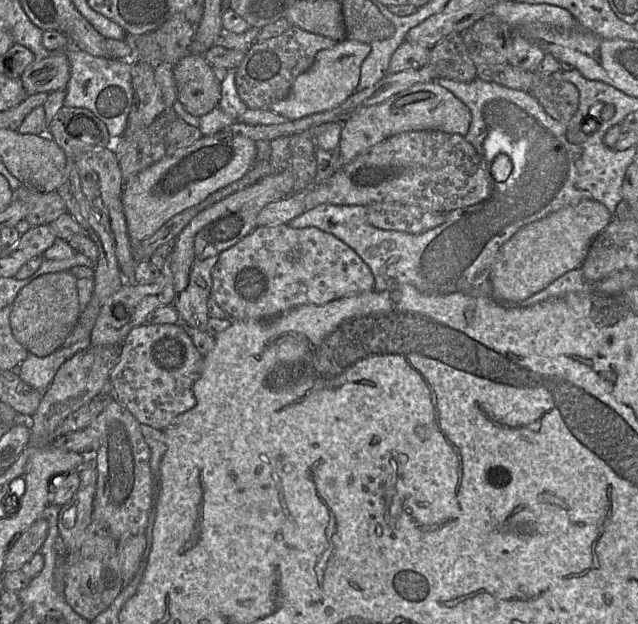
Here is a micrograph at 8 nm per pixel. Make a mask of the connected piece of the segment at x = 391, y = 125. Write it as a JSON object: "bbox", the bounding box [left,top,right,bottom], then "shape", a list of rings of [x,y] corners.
{"bbox":[338,82,471,167],"shape":[[[436,82],[414,84],[380,104],[362,108],[342,123],[338,154],[340,167],[351,162],[359,153],[383,139],[405,131],[438,130],[466,135],[471,122],[468,107],[451,91]]]}

